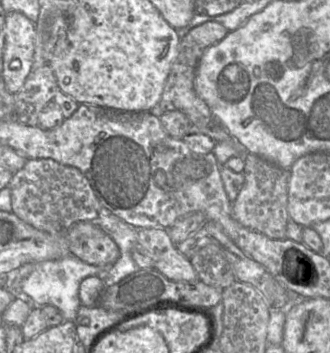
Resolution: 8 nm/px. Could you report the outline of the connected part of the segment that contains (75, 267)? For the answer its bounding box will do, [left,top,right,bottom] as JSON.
[21,255,105,322]

